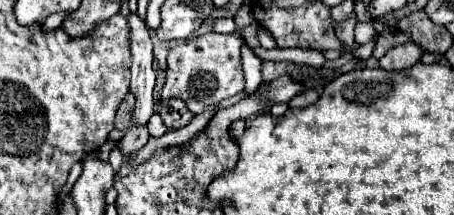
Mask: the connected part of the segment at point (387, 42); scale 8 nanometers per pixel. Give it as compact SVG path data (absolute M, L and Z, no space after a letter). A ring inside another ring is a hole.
M396 30L396 32L384 32L384 34L378 36L378 42L376 42L376 48L374 48L372 56L376 60L380 60L386 54L386 50L390 50L390 48L394 48L398 44L404 44L408 40L410 40L410 34L402 34L400 30Z

